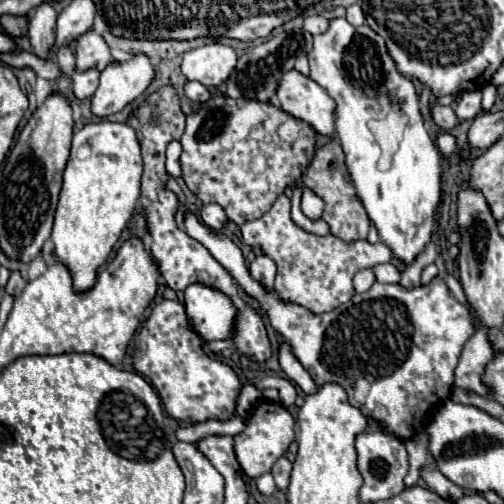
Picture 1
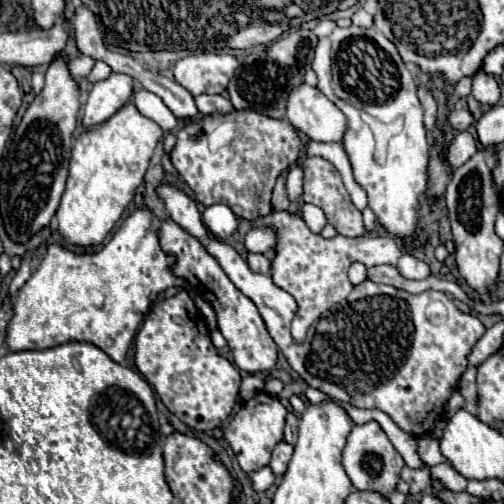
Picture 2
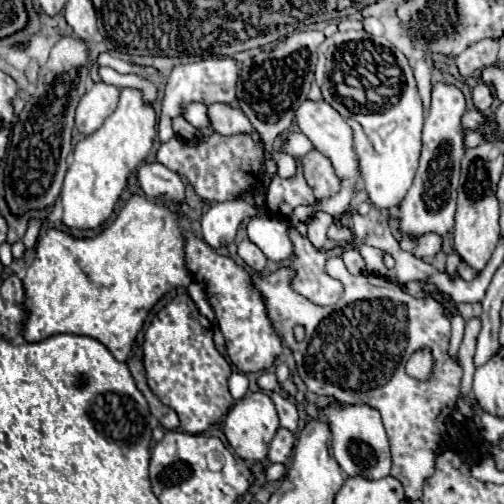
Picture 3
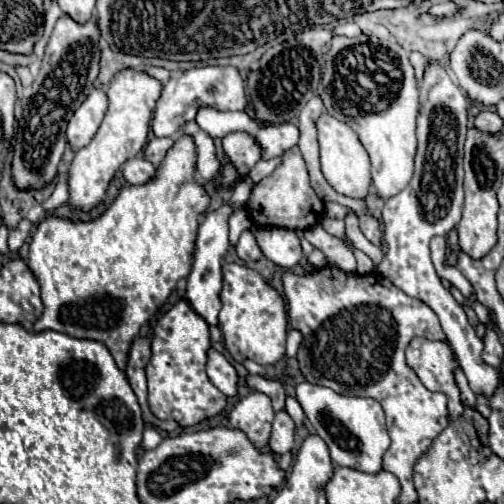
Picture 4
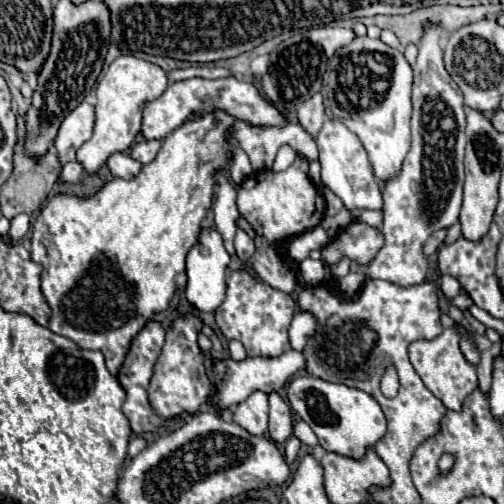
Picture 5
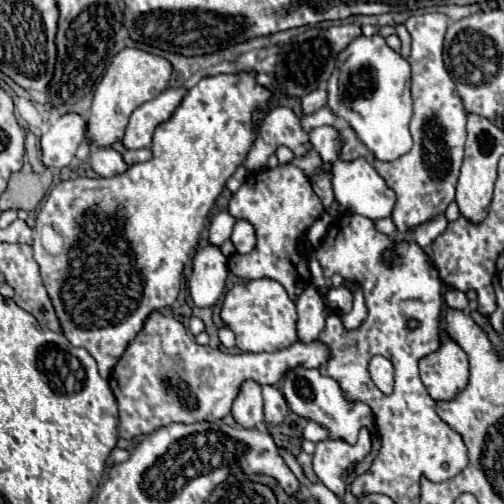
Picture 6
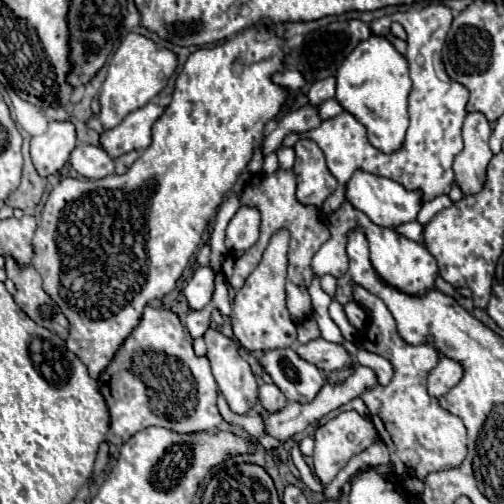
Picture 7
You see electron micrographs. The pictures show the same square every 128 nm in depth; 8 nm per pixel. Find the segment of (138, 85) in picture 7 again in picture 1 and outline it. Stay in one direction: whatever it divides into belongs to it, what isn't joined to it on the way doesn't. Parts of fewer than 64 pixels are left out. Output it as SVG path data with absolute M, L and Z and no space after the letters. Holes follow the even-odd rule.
M102 120L98 124L86 124L82 130L74 134L70 160L64 170L64 184L62 184L60 202L56 208L52 238L54 238L56 256L72 270L74 288L78 292L92 288L92 284L96 282L96 272L106 262L122 230L126 228L126 222L130 220L136 208L136 202L140 198L140 178L142 178L140 138L138 138L138 130L132 124Z

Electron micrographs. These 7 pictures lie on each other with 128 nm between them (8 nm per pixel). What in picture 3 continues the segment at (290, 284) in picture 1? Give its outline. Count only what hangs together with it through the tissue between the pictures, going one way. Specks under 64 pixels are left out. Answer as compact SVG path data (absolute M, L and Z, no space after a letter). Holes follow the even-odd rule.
M290 228L290 236L294 242L294 260L292 268L296 270L296 278L292 282L292 288L300 292L304 298L312 300L314 304L326 306L336 304L342 298L342 284L338 280L332 280L324 272L324 264L328 256L338 256L342 248L334 248L330 252L316 250L308 238L300 236L294 228ZM428 234L428 236L422 236L416 244L408 244L408 240L400 240L400 248L414 252L420 258L432 260L442 250L442 238L436 234ZM362 244L362 246L360 246L360 254L362 254L364 262L366 262L366 270L368 270L368 272L374 272L374 274L378 274L378 276L386 276L388 270L386 270L384 260L382 260L382 256L384 256L382 250Z

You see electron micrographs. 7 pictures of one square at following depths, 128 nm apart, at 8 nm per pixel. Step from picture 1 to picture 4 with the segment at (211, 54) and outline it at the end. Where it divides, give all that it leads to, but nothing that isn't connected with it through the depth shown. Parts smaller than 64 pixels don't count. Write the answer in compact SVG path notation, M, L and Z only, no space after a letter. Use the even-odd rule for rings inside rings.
M202 66L184 70L178 76L172 76L162 90L162 96L156 102L154 116L152 116L152 132L154 136L170 136L176 138L178 130L184 122L196 118L196 112L204 106L216 110L246 110L248 98L244 92L244 80L232 66Z

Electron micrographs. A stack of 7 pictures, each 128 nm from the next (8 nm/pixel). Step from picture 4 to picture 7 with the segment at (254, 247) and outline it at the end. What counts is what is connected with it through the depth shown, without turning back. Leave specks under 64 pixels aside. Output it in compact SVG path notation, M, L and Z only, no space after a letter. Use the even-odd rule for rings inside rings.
M240 206L236 216L230 220L226 228L226 248L228 250L248 250L258 240L258 228L260 228L260 212L252 206Z

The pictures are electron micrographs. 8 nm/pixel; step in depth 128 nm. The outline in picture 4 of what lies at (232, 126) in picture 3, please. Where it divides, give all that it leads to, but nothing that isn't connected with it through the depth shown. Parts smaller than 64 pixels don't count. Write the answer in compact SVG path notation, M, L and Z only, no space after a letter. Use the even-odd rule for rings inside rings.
M236 132L222 140L224 152L240 176L246 176L250 168L260 160L260 148L256 148L252 136L244 132Z

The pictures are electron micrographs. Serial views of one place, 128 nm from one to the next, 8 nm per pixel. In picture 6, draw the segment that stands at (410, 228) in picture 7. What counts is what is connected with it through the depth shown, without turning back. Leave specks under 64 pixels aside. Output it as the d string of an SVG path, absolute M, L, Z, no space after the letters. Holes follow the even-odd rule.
M384 218L384 220L376 220L374 224L376 224L376 228L378 228L380 232L388 234L390 238L398 238L398 236L400 236L400 232L396 230L396 224L394 224L390 218Z

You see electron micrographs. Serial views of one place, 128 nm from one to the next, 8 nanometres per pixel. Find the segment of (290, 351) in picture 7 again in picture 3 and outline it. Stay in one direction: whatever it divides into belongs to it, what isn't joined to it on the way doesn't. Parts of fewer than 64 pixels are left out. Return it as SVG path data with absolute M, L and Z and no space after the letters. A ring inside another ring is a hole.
M328 404L326 408L318 408L318 416L320 420L324 420L330 428L332 434L332 448L334 448L334 458L338 460L340 468L348 474L348 476L364 476L368 480L378 480L390 474L390 444L388 444L388 436L380 418L380 412L368 404Z

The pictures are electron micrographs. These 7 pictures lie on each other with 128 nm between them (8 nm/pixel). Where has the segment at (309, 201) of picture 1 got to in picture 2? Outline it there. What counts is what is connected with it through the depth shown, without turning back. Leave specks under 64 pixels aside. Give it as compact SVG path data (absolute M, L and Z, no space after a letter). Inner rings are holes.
M304 204L304 208L302 208L302 218L304 218L306 226L308 226L314 234L320 234L322 228L326 226L326 216L324 216L324 212L322 212L318 206L314 206L314 204Z

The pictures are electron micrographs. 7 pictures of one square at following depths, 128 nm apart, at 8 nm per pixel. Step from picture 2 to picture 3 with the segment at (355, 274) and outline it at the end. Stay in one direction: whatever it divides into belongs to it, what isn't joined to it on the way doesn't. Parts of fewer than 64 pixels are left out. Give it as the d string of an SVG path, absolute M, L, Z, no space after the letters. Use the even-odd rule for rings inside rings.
M346 248L342 252L342 260L344 260L344 264L346 264L350 274L362 274L364 272L364 260L362 260L362 256L358 252Z

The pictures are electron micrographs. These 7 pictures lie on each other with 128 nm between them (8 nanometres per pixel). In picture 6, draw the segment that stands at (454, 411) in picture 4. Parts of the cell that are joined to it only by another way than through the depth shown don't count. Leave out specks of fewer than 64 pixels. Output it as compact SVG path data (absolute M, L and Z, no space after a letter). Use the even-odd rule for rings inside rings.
M444 290L444 302L446 302L446 306L458 308L458 310L464 310L468 306L468 298L460 290ZM444 338L438 352L420 360L420 378L434 400L450 400L468 384L468 356L452 340Z

